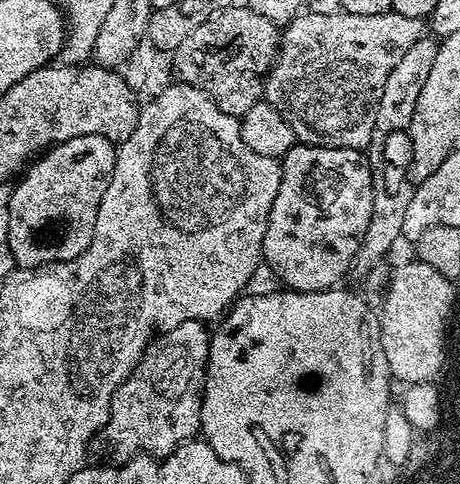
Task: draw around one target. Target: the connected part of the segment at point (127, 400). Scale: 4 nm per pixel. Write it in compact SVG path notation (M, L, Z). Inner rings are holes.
M188 320L175 330L164 333L152 341L151 347L133 368L133 373L124 380L113 395L109 407L109 421L93 437L91 456L98 465L120 466L142 454L164 458L180 444L194 439L201 431L201 398L205 367L209 357L210 329L202 321Z

